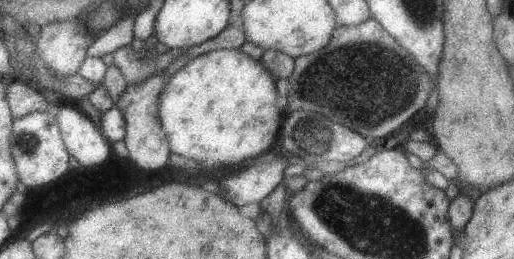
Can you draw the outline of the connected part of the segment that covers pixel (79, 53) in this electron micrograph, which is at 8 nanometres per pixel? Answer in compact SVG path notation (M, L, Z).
M80 18L62 20L42 26L41 34L37 40L37 52L42 56L44 64L58 77L69 76L77 72L85 58L85 50L100 35L97 31L90 31L86 22Z

